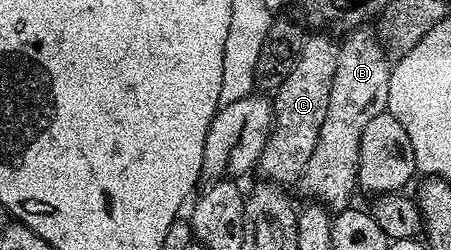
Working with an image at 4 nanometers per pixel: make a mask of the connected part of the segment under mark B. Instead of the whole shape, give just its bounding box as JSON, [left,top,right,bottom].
[298,29,393,213]

